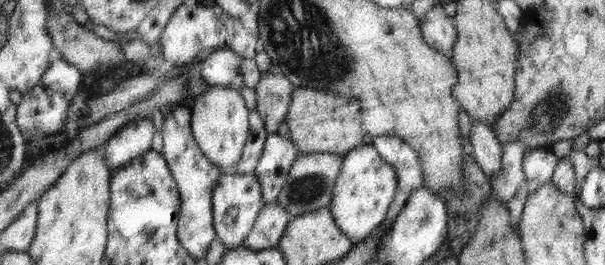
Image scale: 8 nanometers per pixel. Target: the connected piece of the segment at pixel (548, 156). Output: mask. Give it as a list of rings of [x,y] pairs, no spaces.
[[[549,148],[528,150],[524,156],[524,171],[526,171],[527,188],[531,193],[552,180],[554,172],[562,158]]]

